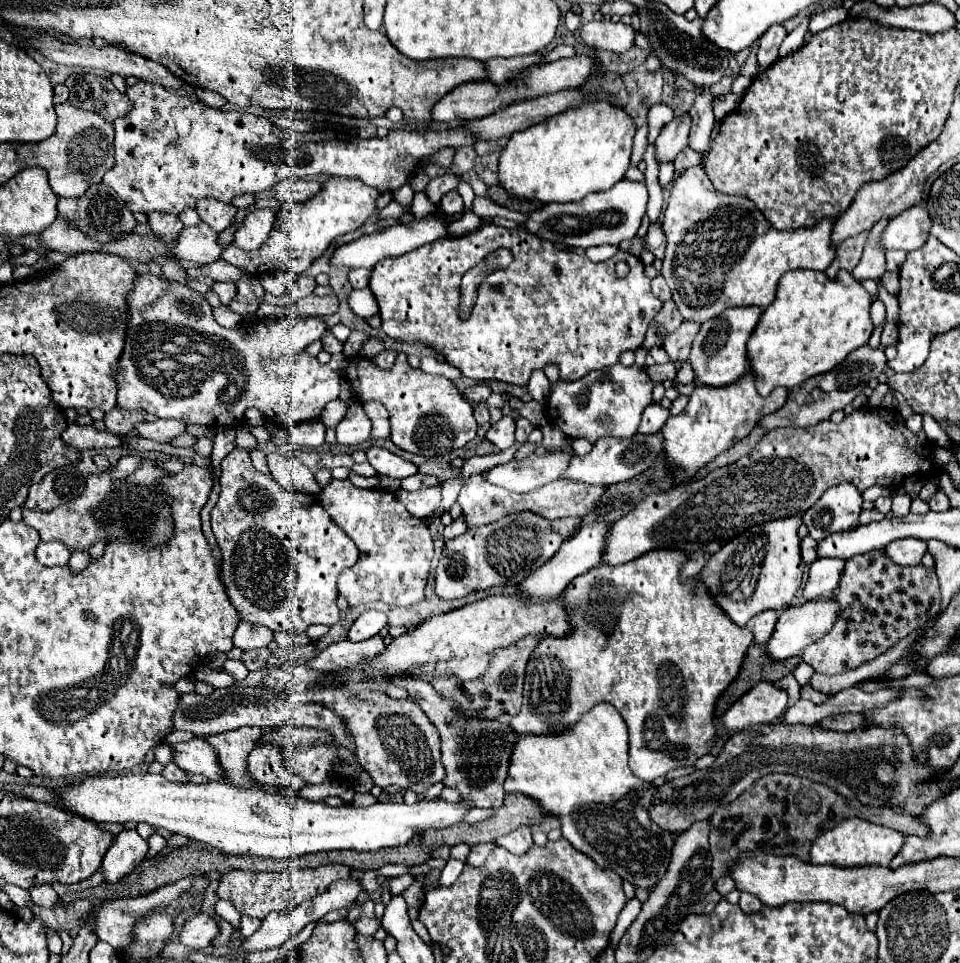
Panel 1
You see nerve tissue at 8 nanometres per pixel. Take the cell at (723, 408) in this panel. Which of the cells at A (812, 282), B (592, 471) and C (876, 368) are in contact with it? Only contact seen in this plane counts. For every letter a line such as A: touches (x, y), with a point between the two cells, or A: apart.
A: touches (758, 391)
B: touches (662, 442)
C: touches (775, 410)

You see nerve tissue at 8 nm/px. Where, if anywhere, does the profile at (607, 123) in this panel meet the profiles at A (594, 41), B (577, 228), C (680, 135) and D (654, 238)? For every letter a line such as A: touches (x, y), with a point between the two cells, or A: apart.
A: apart
B: touches (586, 195)
C: apart
D: apart

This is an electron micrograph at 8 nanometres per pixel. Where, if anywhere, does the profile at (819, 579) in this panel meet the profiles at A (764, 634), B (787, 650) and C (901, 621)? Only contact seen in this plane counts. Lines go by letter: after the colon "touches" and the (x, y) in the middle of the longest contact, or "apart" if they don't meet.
A: apart
B: touches (819, 596)
C: touches (841, 576)

